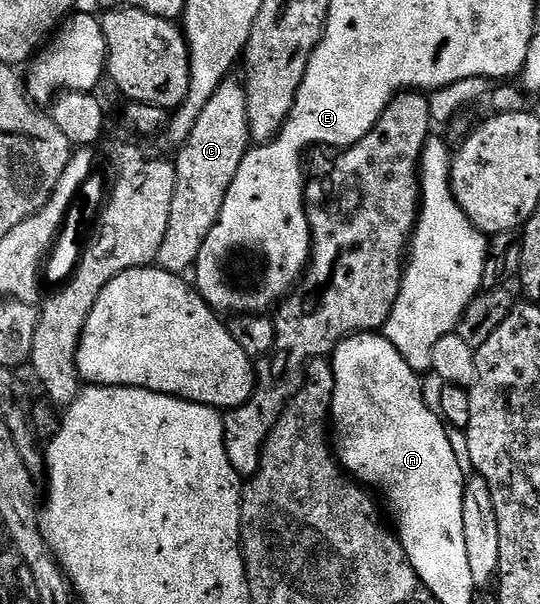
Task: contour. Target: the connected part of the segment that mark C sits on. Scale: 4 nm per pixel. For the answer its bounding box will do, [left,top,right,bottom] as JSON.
[157,76,251,276]

